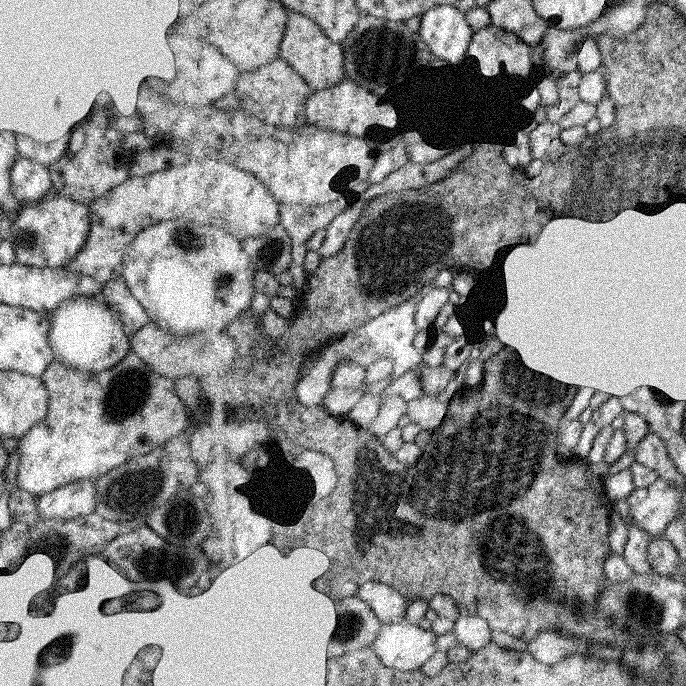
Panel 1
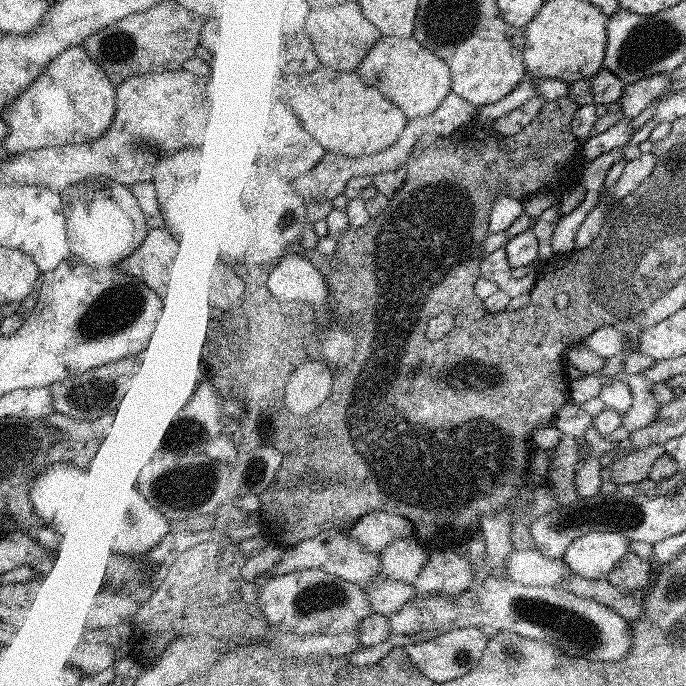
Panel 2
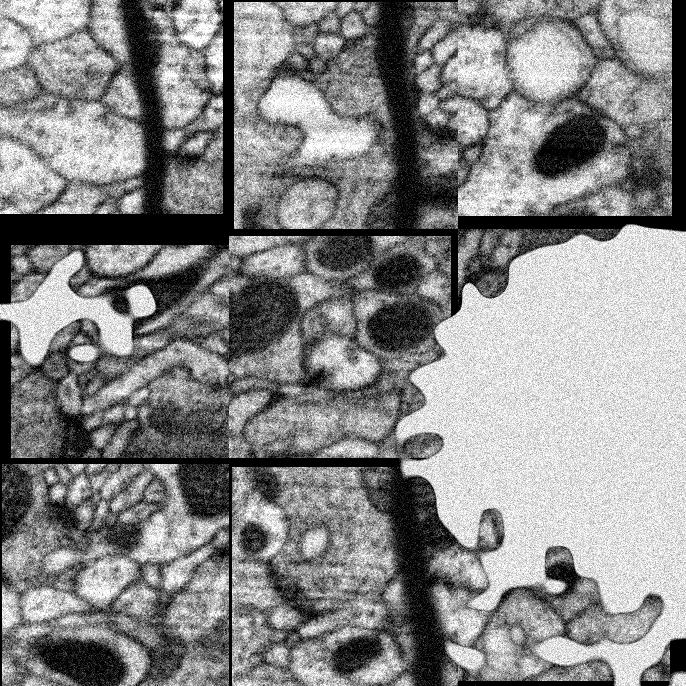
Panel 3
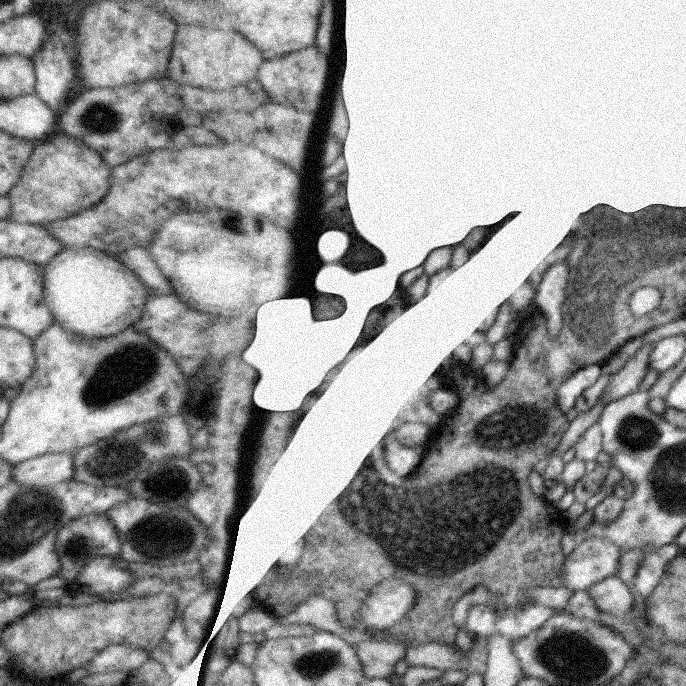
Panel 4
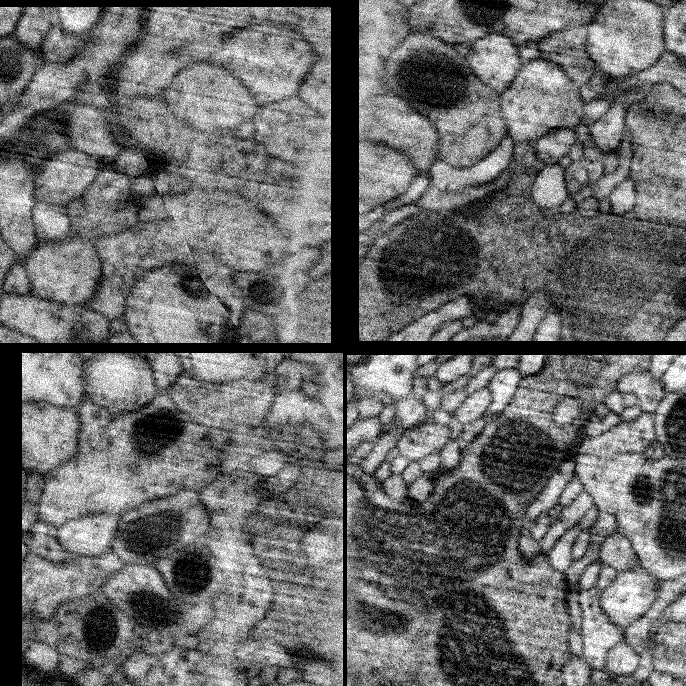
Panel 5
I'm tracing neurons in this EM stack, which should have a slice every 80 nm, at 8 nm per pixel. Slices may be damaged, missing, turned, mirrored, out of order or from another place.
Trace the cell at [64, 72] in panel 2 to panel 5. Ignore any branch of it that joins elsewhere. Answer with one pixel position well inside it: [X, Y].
[68, 272]

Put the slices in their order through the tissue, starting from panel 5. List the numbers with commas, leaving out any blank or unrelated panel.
5, 1, 4, 3, 2

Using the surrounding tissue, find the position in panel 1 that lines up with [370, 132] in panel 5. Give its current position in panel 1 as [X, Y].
[335, 117]

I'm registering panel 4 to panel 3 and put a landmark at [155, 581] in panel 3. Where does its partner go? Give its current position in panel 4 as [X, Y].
[623, 574]

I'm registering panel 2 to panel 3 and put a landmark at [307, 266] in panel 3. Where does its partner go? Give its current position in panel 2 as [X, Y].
[63, 406]

